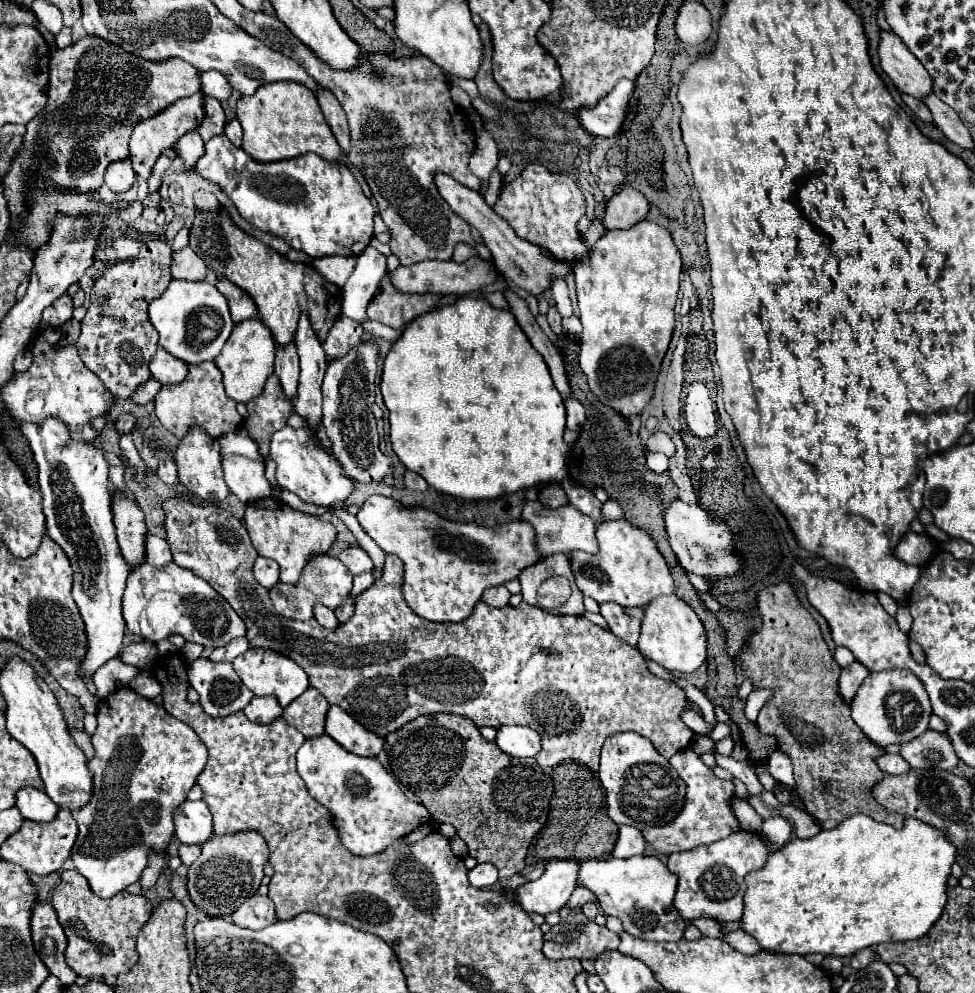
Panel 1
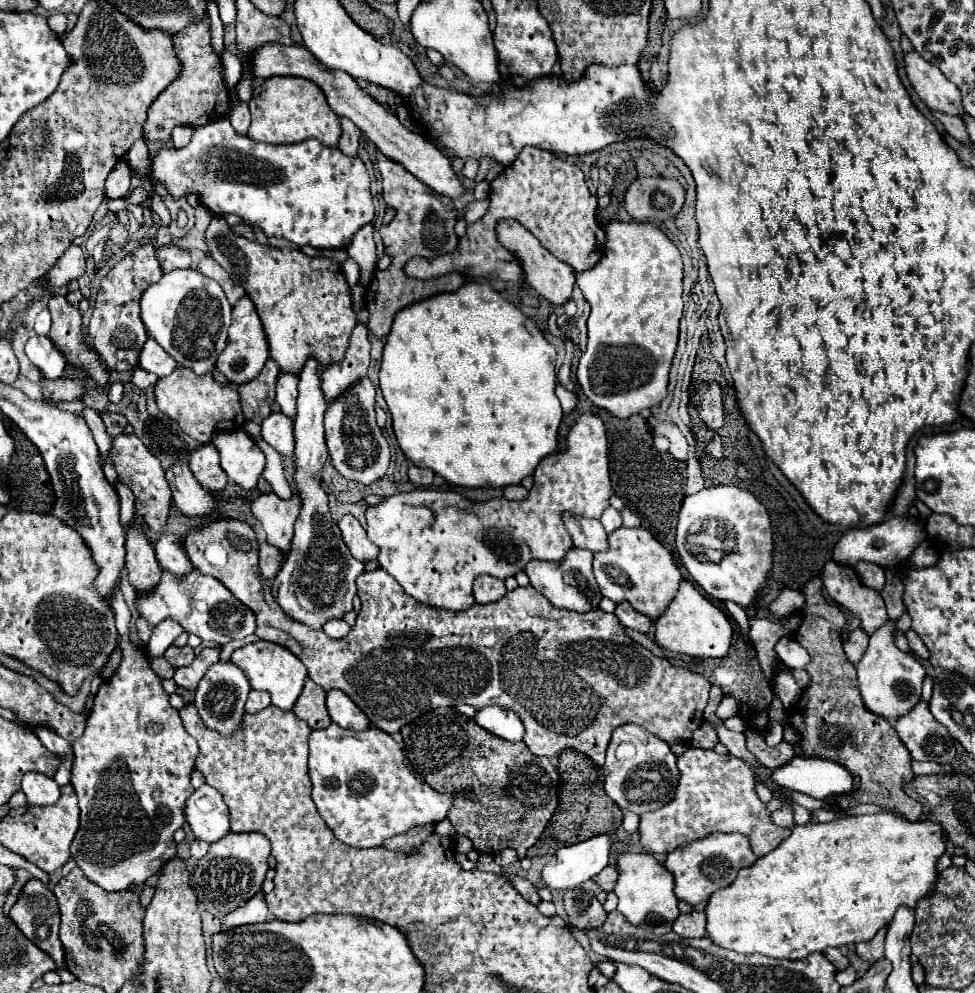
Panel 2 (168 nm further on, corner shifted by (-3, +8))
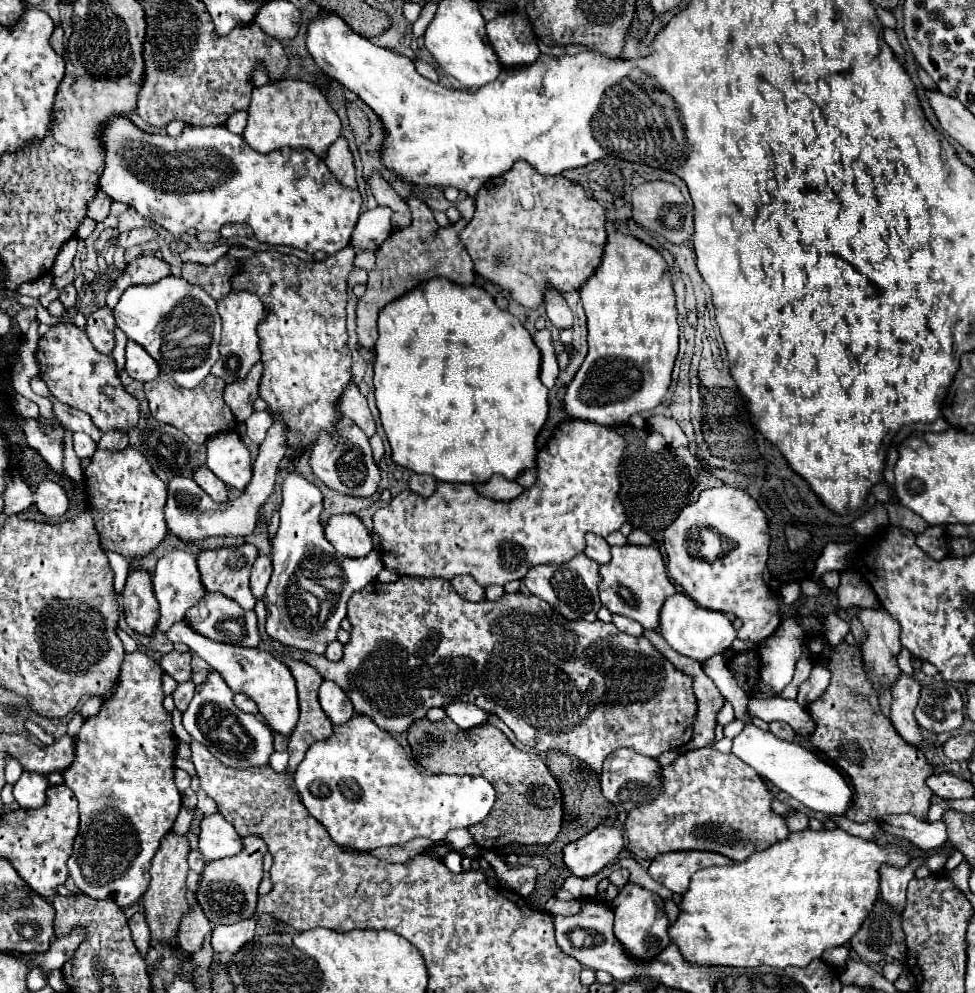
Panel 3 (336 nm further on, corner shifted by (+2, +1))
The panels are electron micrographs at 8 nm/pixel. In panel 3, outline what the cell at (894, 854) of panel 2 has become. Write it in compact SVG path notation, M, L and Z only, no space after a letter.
M839 828L791 832L785 840L773 844L773 848L753 854L745 862L695 872L689 892L679 906L681 914L669 928L669 936L689 962L737 968L759 964L773 968L807 966L811 960L821 958L825 950L849 944L861 930L865 916L869 916L881 894L881 866L907 868L911 860L913 856L905 844L879 844L877 838L859 838Z

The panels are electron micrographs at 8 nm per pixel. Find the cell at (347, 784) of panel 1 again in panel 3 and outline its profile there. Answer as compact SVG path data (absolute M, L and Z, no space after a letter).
M355 714L349 724L335 726L331 738L309 746L305 758L295 770L295 784L309 814L327 828L337 846L351 850L375 850L381 846L405 844L411 838L443 842L451 828L467 828L481 822L495 802L493 786L481 776L423 774L407 758L401 744L363 714Z

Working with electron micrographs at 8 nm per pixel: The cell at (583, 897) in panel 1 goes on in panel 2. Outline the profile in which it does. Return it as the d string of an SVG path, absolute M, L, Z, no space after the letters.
M614 859L610 861L610 865L606 869L602 869L602 873L598 873L594 877L598 887L604 889L604 891L612 891L614 885L616 885L616 879L618 879L618 869L616 869L616 861Z

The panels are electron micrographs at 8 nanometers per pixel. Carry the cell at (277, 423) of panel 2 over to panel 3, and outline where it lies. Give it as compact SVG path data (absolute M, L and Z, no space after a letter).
M253 412L253 416L245 422L249 440L255 444L261 444L261 440L265 440L265 432L271 428L271 424L273 424L273 416L269 416L269 412Z

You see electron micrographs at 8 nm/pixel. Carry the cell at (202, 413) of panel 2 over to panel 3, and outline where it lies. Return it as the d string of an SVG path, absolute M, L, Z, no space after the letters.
M161 374L157 380L145 384L145 396L149 400L153 418L179 428L197 444L205 444L211 436L219 434L219 432L235 430L235 426L237 426L231 410L223 402L223 390L225 390L225 382L213 374L209 374L193 390L181 388L171 376L165 376L165 374Z

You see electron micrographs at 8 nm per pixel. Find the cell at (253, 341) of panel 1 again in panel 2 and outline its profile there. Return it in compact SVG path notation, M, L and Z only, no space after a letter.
M244 295L234 307L232 307L232 325L228 329L228 341L226 341L226 349L220 353L218 357L218 365L216 369L228 379L234 381L238 385L250 381L252 377L256 377L262 371L262 365L268 361L268 343L266 343L266 335L260 323L260 317L256 313L256 307L252 303L252 299L248 295Z

